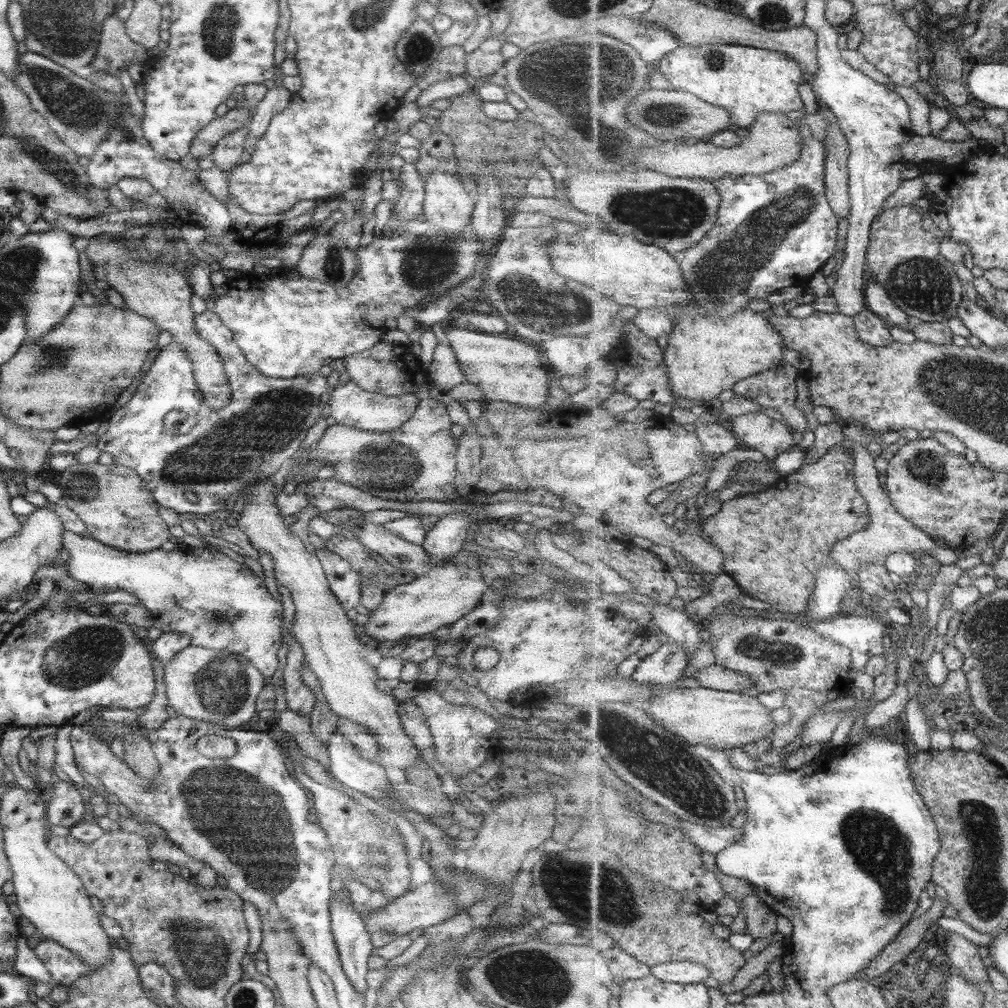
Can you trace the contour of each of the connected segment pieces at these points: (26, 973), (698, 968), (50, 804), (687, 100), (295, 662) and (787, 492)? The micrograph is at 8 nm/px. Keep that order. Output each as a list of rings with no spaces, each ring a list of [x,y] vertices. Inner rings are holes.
[[[19,936],[15,941],[15,958],[13,959],[12,970],[18,976],[49,984],[51,980],[47,969],[41,960],[36,957],[35,949],[29,948],[25,940],[25,936]]]
[[[691,961],[663,962],[651,967],[652,974],[667,982],[702,983],[712,976],[705,965]]]
[[[56,776],[47,792],[45,792],[45,796],[47,801],[45,818],[49,826],[70,828],[83,820],[85,804],[72,783]]]
[[[645,89],[627,108],[629,121],[663,141],[682,142],[687,138],[708,140],[715,133],[734,128],[731,114],[721,106],[709,104],[693,94],[678,90]]]
[[[283,622],[279,629],[281,645],[285,646],[287,651],[282,675],[279,675],[284,685],[285,706],[289,712],[308,720],[308,714],[311,712],[313,704],[315,704],[315,697],[299,678],[303,658],[301,646],[289,633],[289,630],[283,626]]]
[[[842,443],[830,448],[817,462],[804,464],[797,472],[782,476],[774,486],[777,488],[769,486],[764,491],[722,503],[718,514],[702,520],[703,531],[723,550],[725,573],[739,582],[745,594],[771,603],[773,608],[797,618],[810,607],[811,595],[817,587],[817,570],[825,562],[830,562],[831,548],[839,540],[847,540],[868,529],[871,522],[870,506],[858,489],[855,457]]]

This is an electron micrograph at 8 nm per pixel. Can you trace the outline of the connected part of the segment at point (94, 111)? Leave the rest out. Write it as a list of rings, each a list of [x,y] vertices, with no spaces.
[[[30,51],[17,56],[17,69],[15,70],[17,70],[17,77],[13,82],[18,90],[27,96],[33,112],[39,113],[46,120],[47,126],[71,152],[75,153],[75,156],[89,159],[118,118],[119,102],[115,100],[115,96],[105,90],[99,90],[99,87],[83,78],[79,73],[69,72],[46,57]]]

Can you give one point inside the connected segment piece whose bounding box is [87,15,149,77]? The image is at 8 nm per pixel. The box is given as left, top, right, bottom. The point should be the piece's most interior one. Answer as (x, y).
(115, 52)

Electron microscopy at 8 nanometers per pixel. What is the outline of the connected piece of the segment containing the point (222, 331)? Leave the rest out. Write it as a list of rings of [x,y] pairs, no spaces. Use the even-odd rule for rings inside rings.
[[[206,310],[195,313],[191,328],[195,336],[206,340],[217,351],[230,388],[230,401],[223,408],[209,408],[202,401],[202,392],[199,392],[192,375],[191,361],[182,345],[172,340],[160,348],[131,399],[107,418],[107,430],[97,437],[94,445],[100,452],[107,452],[116,465],[135,472],[158,508],[167,508],[179,515],[190,513],[209,518],[214,514],[225,513],[223,501],[230,494],[239,496],[246,486],[257,479],[268,478],[288,462],[307,429],[321,416],[318,408],[326,397],[327,383],[319,372],[288,379],[263,376],[244,359],[231,332],[221,324],[214,312]],[[171,410],[177,410],[177,420],[193,418],[193,424],[187,432],[181,434],[177,430],[165,429],[163,416]]]

